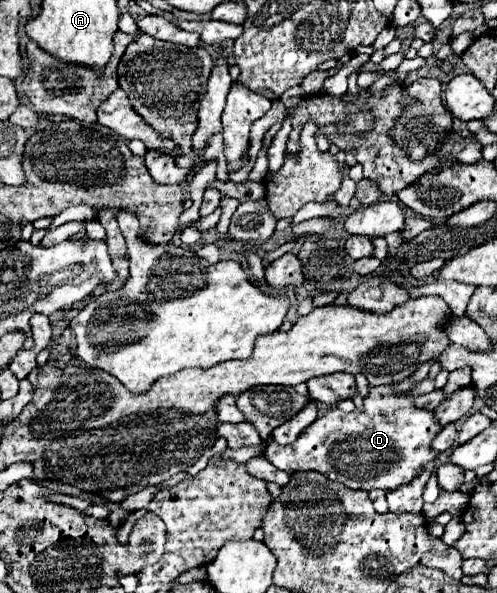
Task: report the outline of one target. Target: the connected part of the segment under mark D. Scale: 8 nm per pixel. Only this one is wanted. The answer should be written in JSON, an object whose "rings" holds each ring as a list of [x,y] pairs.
{"rings":[[[409,376],[391,386],[369,386],[369,394],[363,398],[363,410],[349,414],[329,410],[307,426],[295,444],[281,446],[271,442],[265,450],[265,458],[289,474],[297,470],[317,470],[353,490],[395,490],[401,484],[409,484],[427,462],[437,458],[431,442],[441,430],[433,410],[413,404],[415,396],[411,396],[409,390],[417,384],[419,382]]]}

